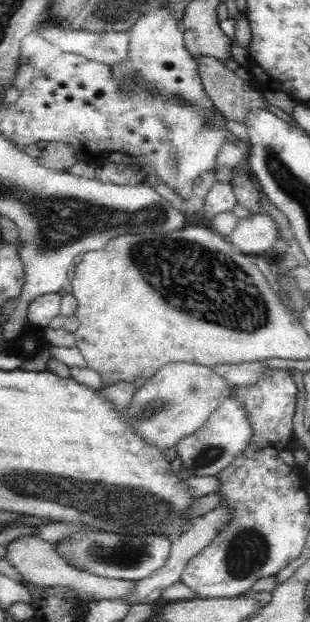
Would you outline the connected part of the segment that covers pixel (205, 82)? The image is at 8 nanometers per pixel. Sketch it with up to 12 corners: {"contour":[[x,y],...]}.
{"contour":[[199,56],[205,93],[227,120],[246,126],[251,110],[267,110],[262,91]]}

